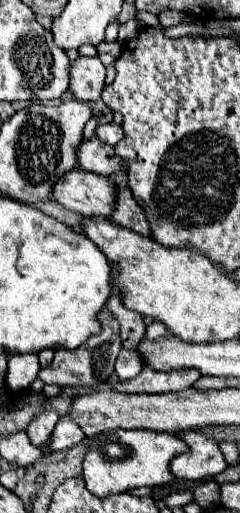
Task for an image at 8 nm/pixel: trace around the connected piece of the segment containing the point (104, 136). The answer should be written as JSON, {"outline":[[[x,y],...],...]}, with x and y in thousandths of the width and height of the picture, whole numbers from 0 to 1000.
{"outline":[[[479,238],[408,246],[396,251],[396,263],[446,283],[488,283],[513,271],[513,255],[496,244],[479,244]]]}

